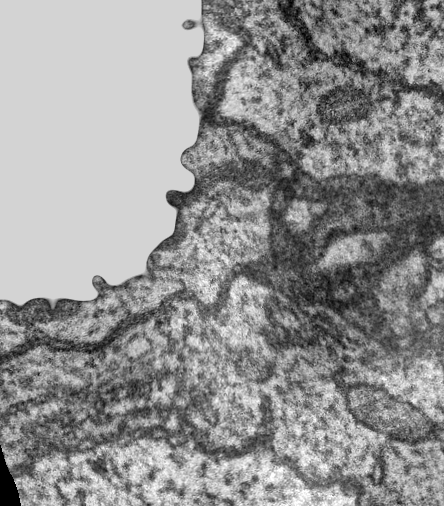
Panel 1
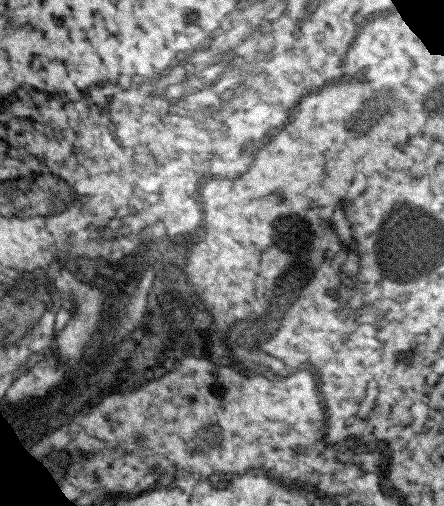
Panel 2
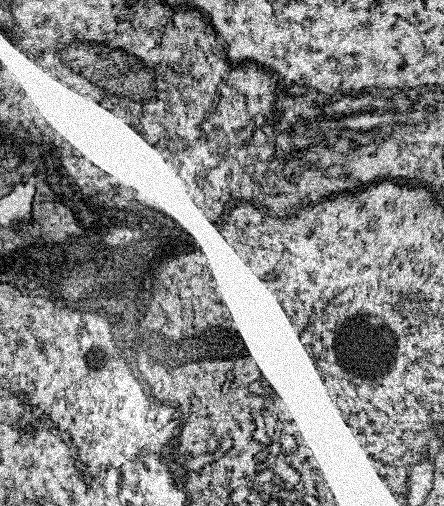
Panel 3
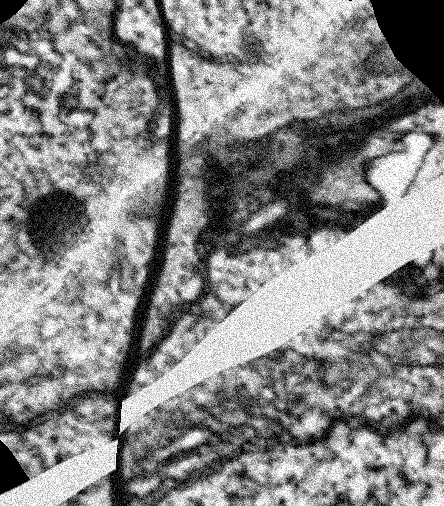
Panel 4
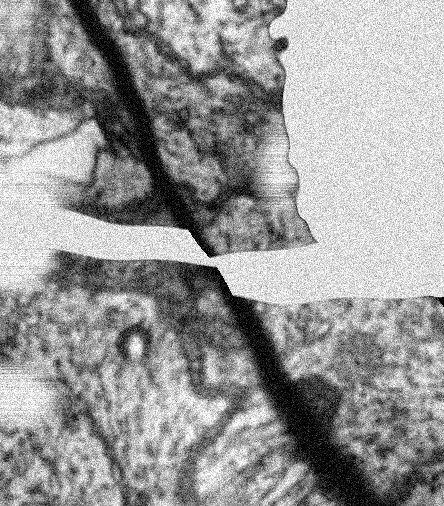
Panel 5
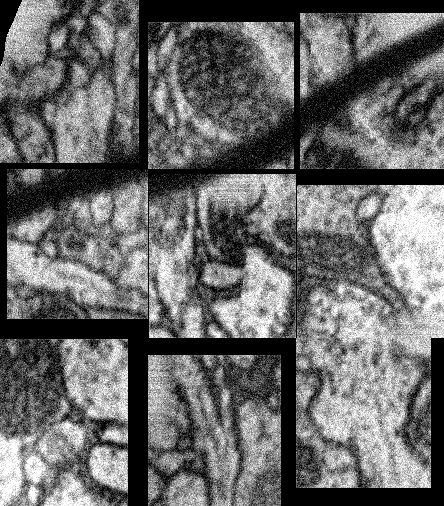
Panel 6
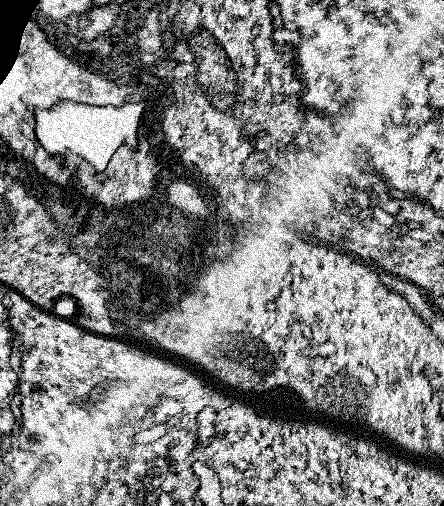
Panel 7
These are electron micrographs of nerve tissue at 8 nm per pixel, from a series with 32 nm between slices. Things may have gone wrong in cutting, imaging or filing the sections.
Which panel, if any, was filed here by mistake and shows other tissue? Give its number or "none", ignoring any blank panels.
6

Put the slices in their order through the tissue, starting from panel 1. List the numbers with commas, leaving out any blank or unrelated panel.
1, 2, 3, 4, 5, 7

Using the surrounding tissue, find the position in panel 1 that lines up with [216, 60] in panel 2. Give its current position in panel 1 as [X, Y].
[106, 418]

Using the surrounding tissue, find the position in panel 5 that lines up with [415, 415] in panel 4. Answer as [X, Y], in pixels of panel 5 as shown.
[128, 29]

